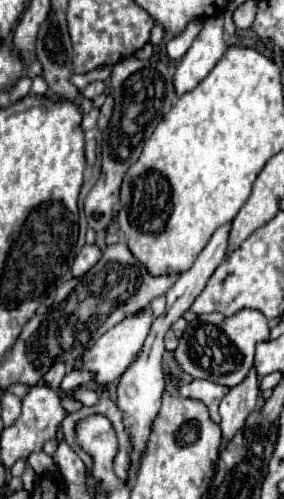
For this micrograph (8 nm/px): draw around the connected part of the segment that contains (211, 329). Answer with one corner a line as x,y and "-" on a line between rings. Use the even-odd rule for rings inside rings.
241,309
241,313
235,313
233,317
221,317
221,313
197,315
191,319
179,347
175,349
175,359
179,367
195,379
207,379
225,387
235,387
253,367
255,345
267,339
267,317
255,309

